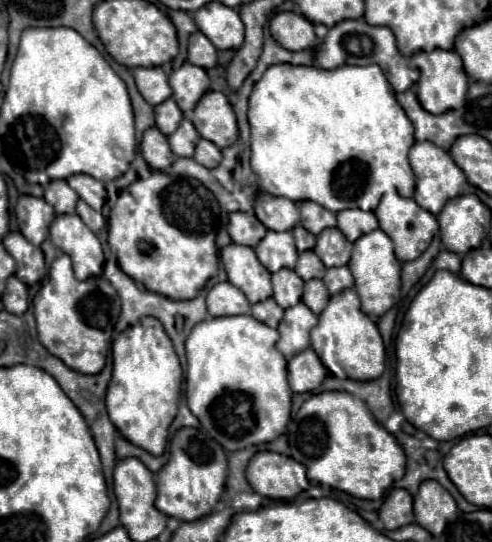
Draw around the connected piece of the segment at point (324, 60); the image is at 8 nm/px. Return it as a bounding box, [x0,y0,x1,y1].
[316,18,420,92]

